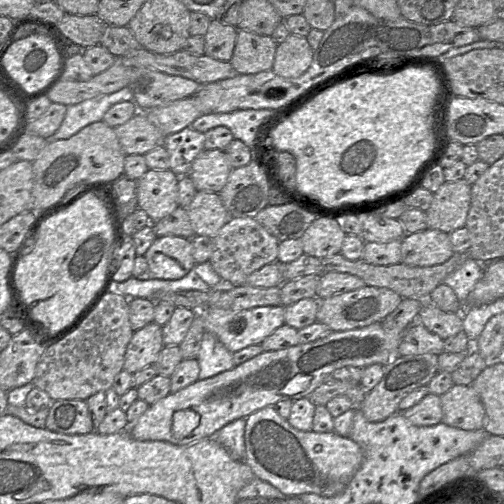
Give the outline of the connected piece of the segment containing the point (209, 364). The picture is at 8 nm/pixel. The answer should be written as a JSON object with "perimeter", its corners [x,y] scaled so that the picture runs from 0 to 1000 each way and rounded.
{"perimeter":[[[405,661],[391,708],[397,738],[393,754],[419,750],[466,728],[462,702],[419,661]]]}

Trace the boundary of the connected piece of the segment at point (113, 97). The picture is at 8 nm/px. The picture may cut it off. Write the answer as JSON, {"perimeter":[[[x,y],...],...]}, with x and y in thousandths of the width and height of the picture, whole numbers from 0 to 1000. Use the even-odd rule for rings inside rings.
{"perimeter":[[[256,173],[133,210],[131,228],[119,254],[103,270],[91,274],[93,284],[135,276],[167,252],[202,240],[208,224],[224,208],[246,200],[266,200]]]}

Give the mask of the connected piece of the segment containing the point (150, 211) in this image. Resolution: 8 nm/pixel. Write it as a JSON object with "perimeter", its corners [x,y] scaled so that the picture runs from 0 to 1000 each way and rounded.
{"perimeter":[[[296,335],[272,357],[274,411],[298,433],[298,442],[337,427],[355,411],[355,349],[341,337]]]}

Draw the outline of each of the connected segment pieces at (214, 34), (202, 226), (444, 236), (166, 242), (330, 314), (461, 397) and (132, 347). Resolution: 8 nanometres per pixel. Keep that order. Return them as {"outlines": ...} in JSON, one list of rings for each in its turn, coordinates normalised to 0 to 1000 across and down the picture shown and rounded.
{"outlines":[[[[421,38],[405,69],[407,109],[431,119],[456,123],[470,69],[470,54],[446,48],[435,38]]],[[[391,379],[369,415],[387,466],[423,472],[446,444],[462,435],[435,383],[427,381]]],[[[853,452],[806,462],[796,482],[796,522],[847,530],[885,520],[901,504],[891,464]]],[[[345,466],[312,470],[286,510],[302,554],[353,556],[387,528],[379,474]]],[[[756,569],[718,571],[633,595],[629,637],[649,645],[659,657],[687,657],[732,647],[756,637],[780,619],[800,591],[786,579]]],[[[901,762],[873,790],[879,839],[919,853],[960,851],[962,812],[950,782],[935,764]]],[[[308,639],[268,657],[254,681],[244,732],[266,742],[304,724],[323,692],[321,647]]]]}

